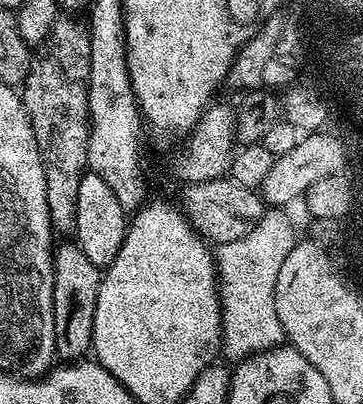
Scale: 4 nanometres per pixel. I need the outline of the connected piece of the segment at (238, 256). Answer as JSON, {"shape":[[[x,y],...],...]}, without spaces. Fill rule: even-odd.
{"shape":[[[283,210],[264,211],[263,217],[241,238],[233,242],[225,242],[214,249],[213,259],[219,282],[219,305],[221,306],[221,322],[223,323],[222,355],[228,356],[231,362],[243,362],[262,353],[280,347],[284,343],[281,318],[277,318],[275,305],[275,287],[277,274],[281,274],[281,266],[285,258],[289,258],[289,250],[297,243],[295,228]]]}

